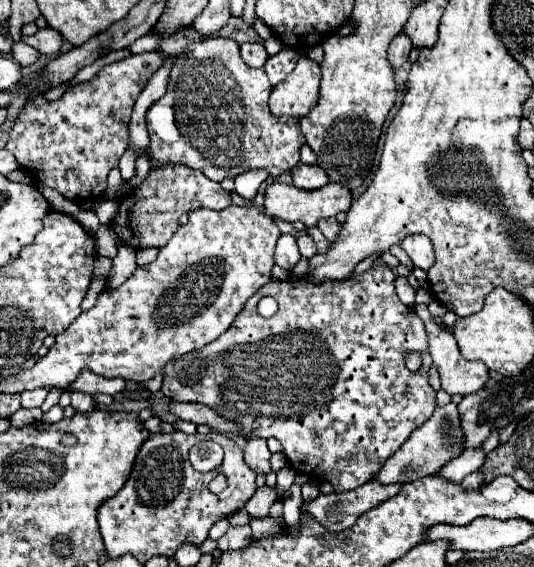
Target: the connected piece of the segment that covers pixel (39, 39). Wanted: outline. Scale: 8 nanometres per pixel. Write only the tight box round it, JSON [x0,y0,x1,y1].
[23,27,63,55]

